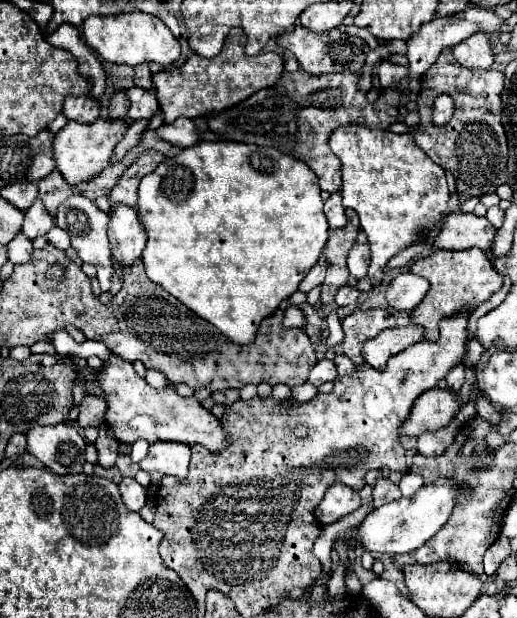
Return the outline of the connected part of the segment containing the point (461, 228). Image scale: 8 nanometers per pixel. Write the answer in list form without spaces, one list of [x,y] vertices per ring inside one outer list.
[[[451,213],[445,217],[433,249],[453,249],[463,251],[479,247],[483,251],[493,249],[497,229],[487,221],[487,217],[477,217],[473,213]]]

